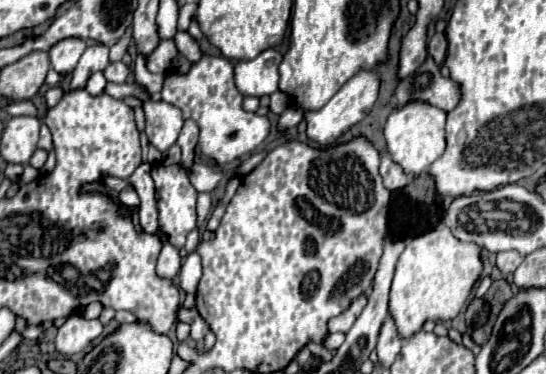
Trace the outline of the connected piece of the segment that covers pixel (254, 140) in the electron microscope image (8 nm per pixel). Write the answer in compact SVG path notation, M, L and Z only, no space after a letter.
M203 54L201 60L193 62L187 72L171 68L165 74L161 96L165 102L181 108L183 118L193 118L199 124L199 148L217 164L227 164L253 152L271 132L267 116L243 110L243 94L233 82L233 62L223 56Z

